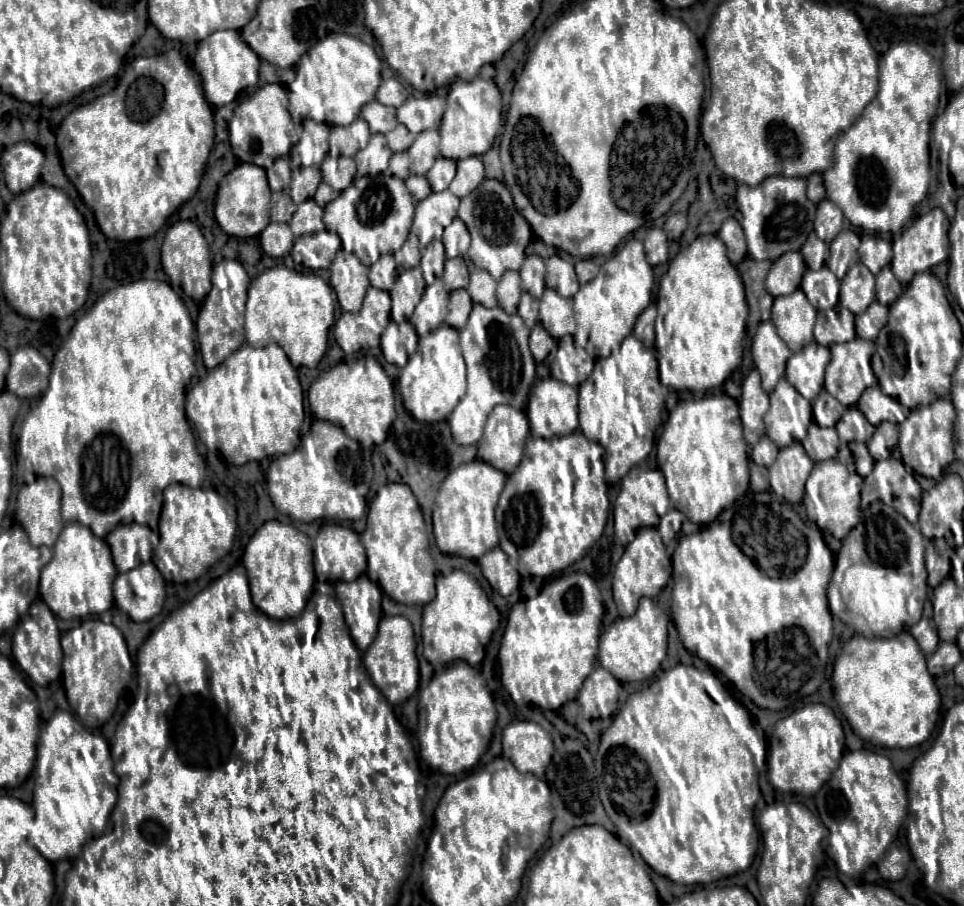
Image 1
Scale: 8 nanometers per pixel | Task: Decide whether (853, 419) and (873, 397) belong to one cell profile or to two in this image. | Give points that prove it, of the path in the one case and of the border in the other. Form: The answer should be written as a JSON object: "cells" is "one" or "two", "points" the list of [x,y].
{"cells":"two","points":[[856,405],[859,411],[863,412],[867,421],[876,428]]}

